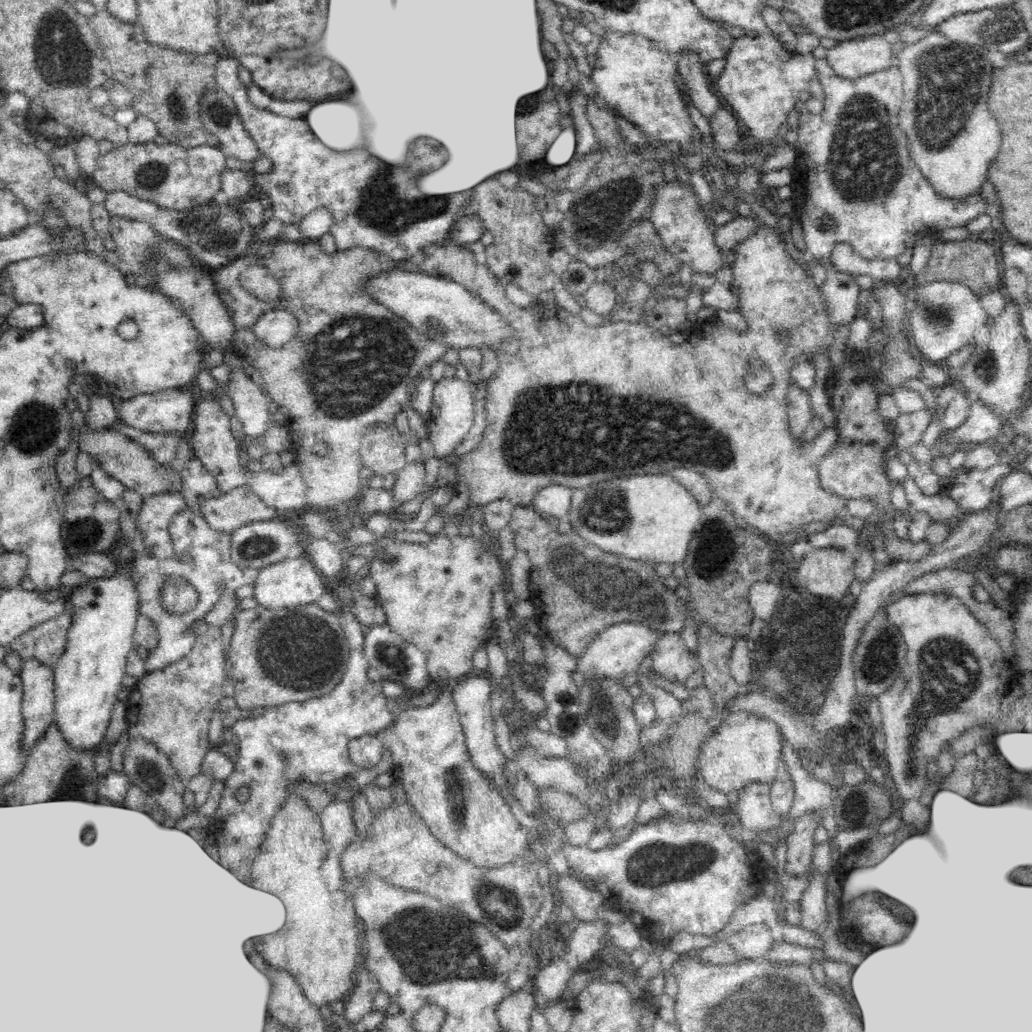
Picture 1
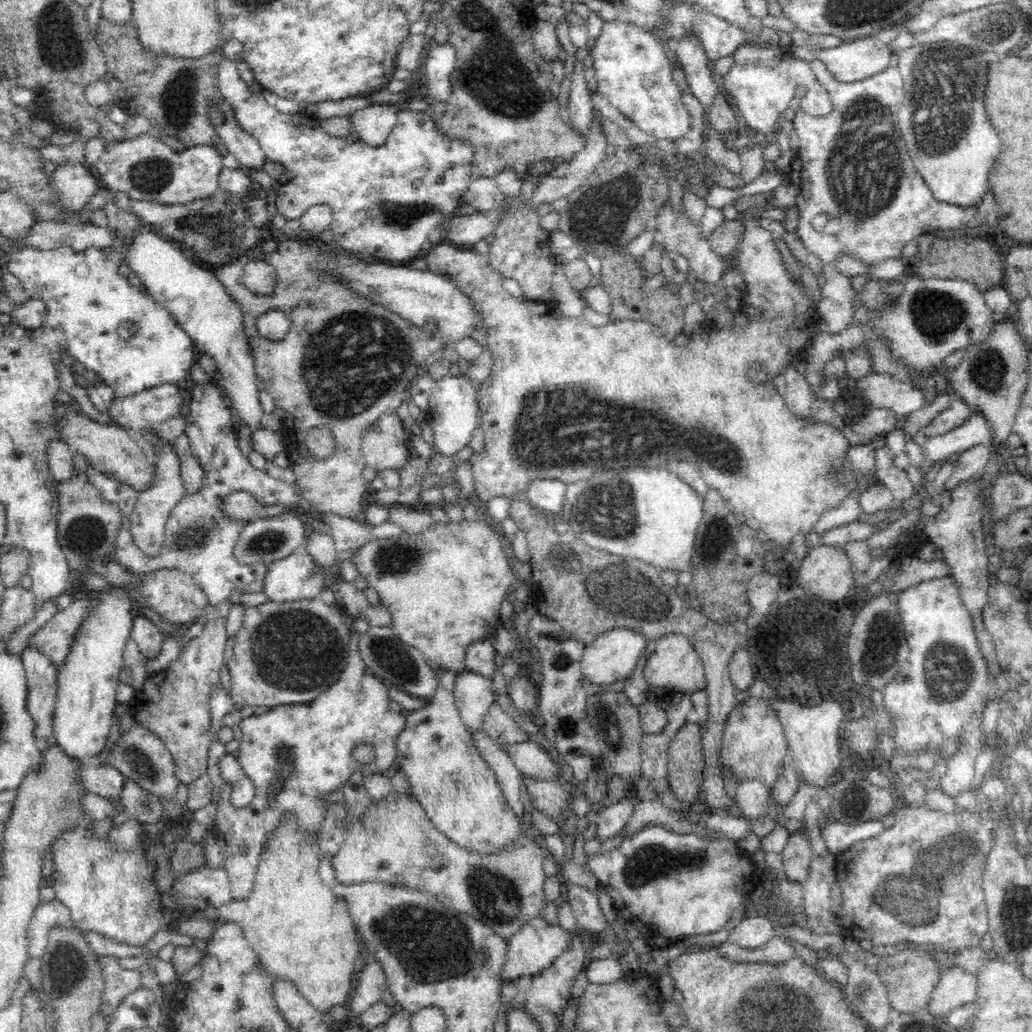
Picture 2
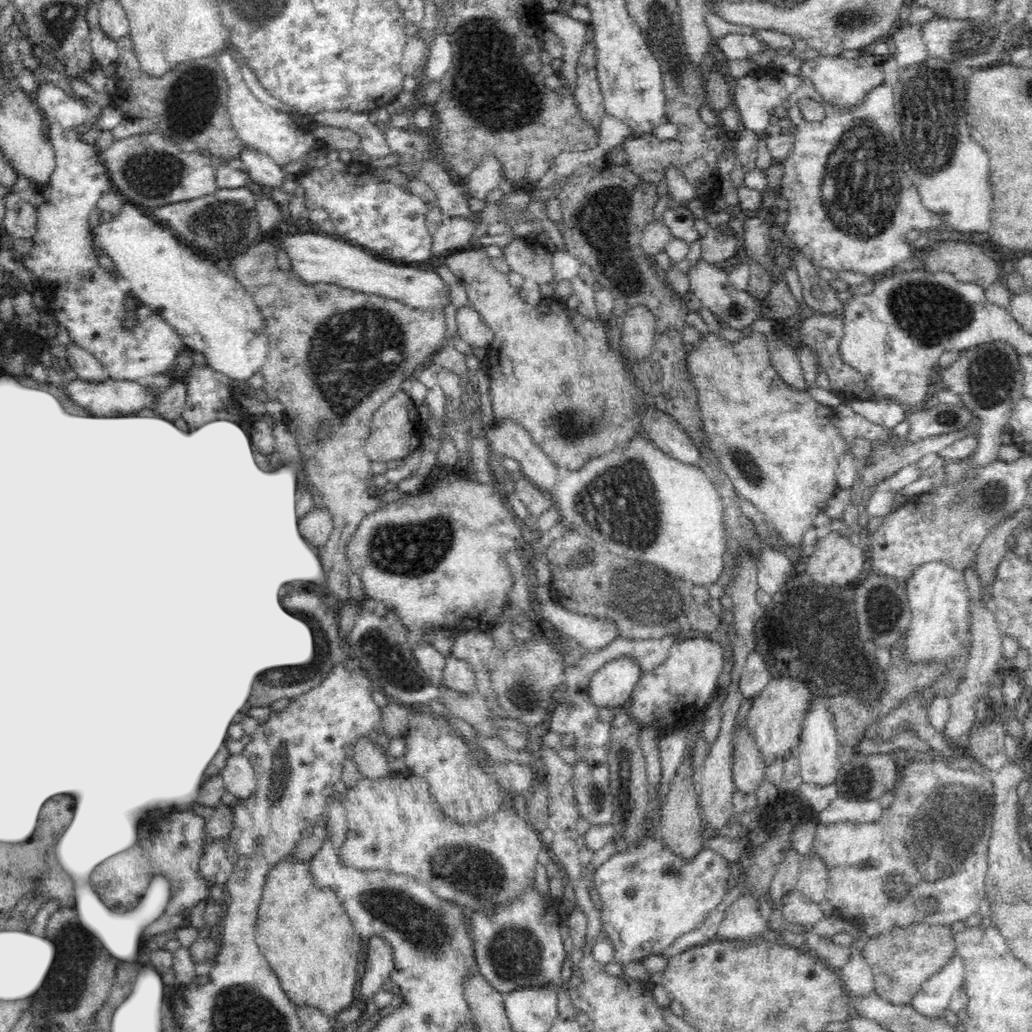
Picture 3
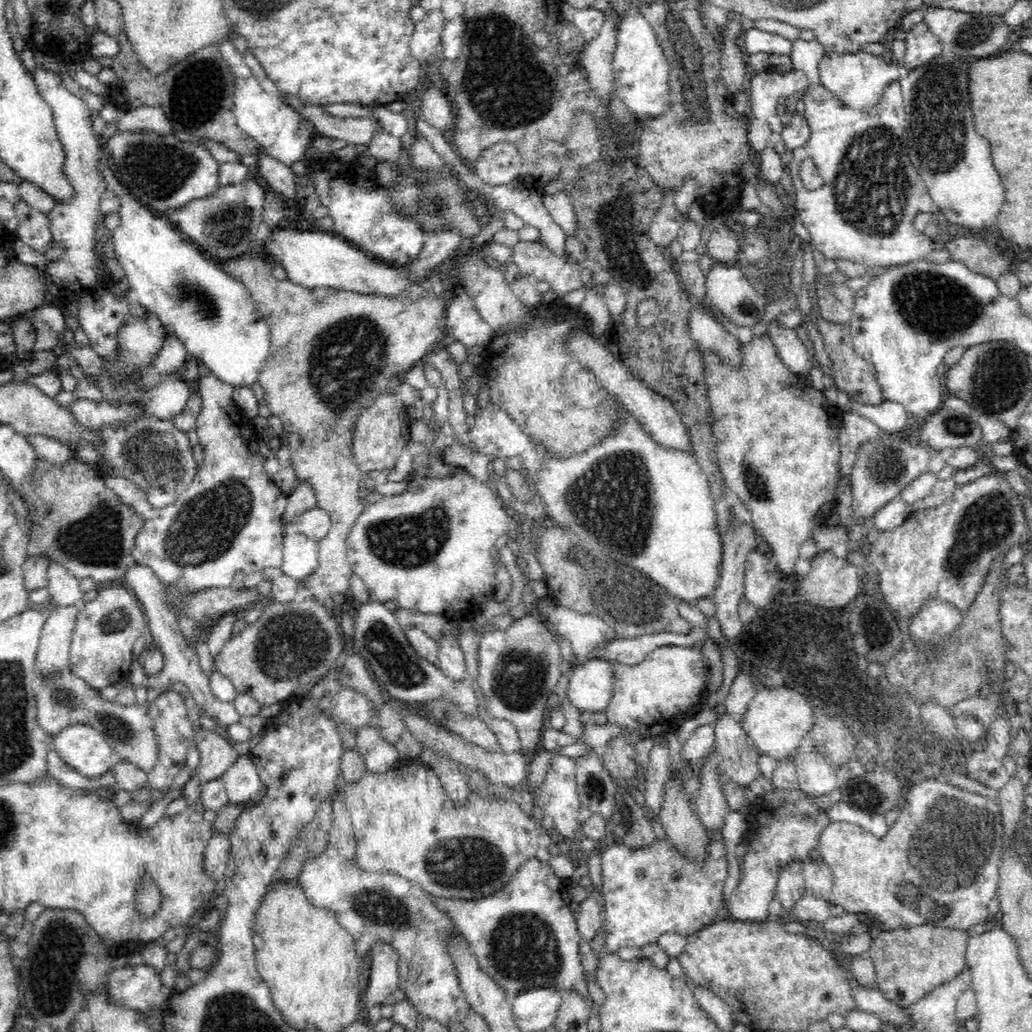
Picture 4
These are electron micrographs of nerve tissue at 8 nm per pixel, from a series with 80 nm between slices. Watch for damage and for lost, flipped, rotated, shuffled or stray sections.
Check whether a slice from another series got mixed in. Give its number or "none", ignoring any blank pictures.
none

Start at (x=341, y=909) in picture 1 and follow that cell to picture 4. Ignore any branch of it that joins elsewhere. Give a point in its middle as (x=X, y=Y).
(x=312, y=966)

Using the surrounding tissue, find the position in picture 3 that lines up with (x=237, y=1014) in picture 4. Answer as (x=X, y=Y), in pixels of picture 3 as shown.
(x=242, y=1002)

